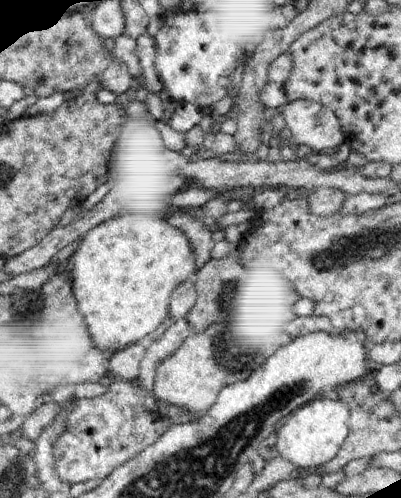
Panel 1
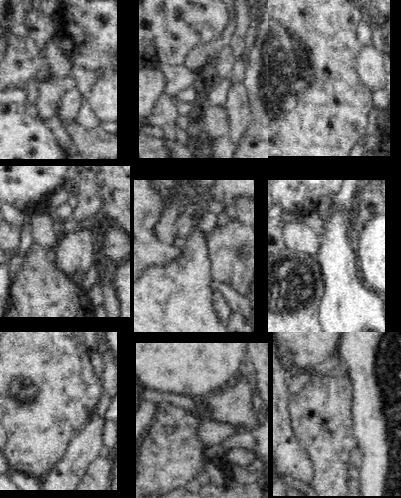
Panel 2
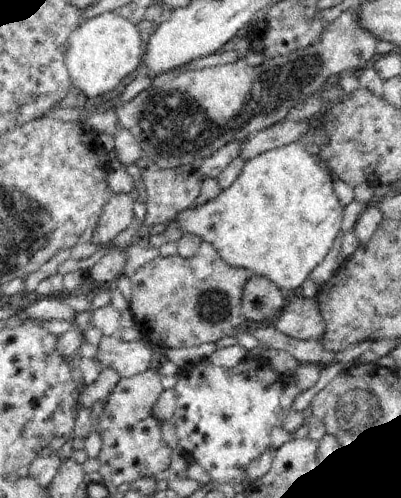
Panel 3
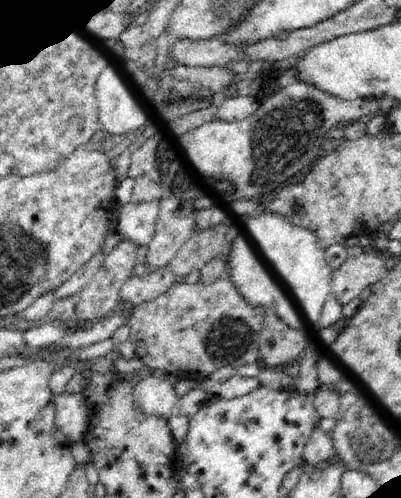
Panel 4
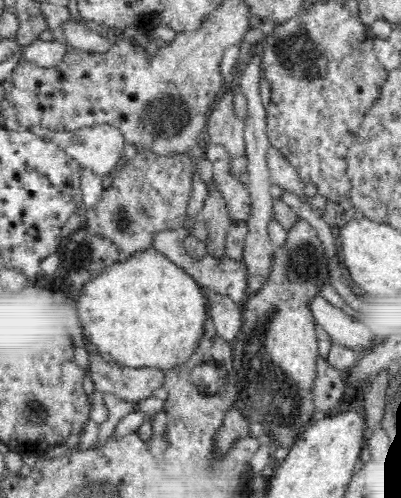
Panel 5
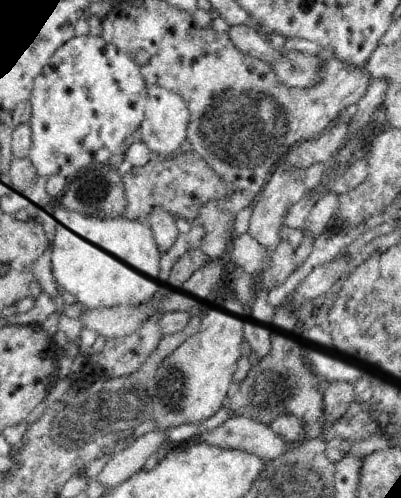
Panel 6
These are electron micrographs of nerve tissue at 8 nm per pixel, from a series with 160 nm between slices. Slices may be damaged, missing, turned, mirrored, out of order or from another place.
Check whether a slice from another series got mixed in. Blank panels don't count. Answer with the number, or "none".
none

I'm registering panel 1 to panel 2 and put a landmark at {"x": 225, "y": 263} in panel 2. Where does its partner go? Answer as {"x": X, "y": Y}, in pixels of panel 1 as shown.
{"x": 218, "y": 284}

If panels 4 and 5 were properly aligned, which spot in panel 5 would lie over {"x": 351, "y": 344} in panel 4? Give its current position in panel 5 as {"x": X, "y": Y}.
{"x": 66, "y": 358}

